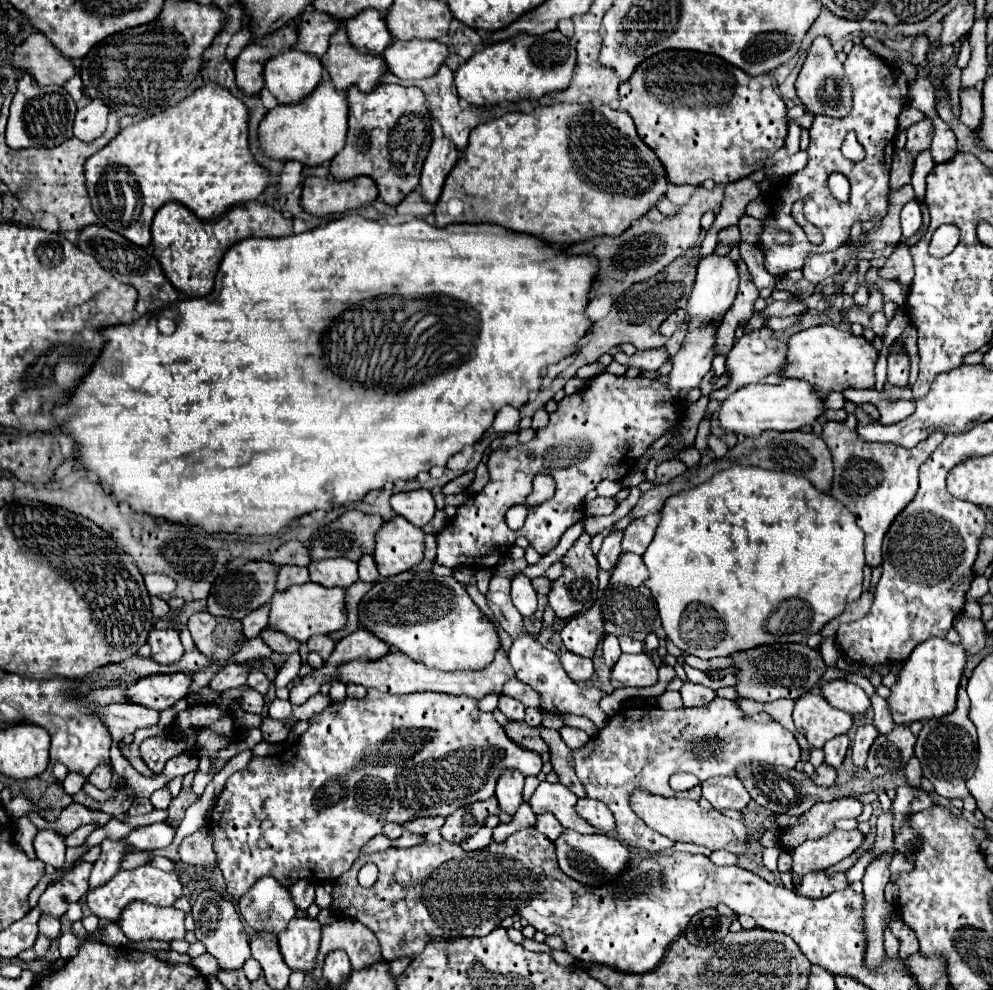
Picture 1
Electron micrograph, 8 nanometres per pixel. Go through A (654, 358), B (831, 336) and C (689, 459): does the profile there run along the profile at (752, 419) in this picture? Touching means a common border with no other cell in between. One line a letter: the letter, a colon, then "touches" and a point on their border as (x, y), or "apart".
A: apart
B: touches (806, 382)
C: apart

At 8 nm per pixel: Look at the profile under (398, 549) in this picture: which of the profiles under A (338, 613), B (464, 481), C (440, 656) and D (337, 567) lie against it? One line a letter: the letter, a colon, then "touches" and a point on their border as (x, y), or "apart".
A: apart
B: apart
C: touches (396, 573)
D: apart

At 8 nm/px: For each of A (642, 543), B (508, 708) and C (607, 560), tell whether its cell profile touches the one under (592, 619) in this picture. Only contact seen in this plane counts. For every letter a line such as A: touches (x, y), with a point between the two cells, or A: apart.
A: apart
B: apart
C: apart

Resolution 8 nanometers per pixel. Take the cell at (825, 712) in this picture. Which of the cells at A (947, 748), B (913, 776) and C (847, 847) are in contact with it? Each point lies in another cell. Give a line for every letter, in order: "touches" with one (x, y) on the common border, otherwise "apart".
A: apart
B: apart
C: apart

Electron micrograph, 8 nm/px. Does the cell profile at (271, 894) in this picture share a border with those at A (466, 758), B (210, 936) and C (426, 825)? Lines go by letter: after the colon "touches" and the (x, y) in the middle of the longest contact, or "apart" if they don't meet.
A: touches (264, 876)
B: touches (240, 914)
C: apart

